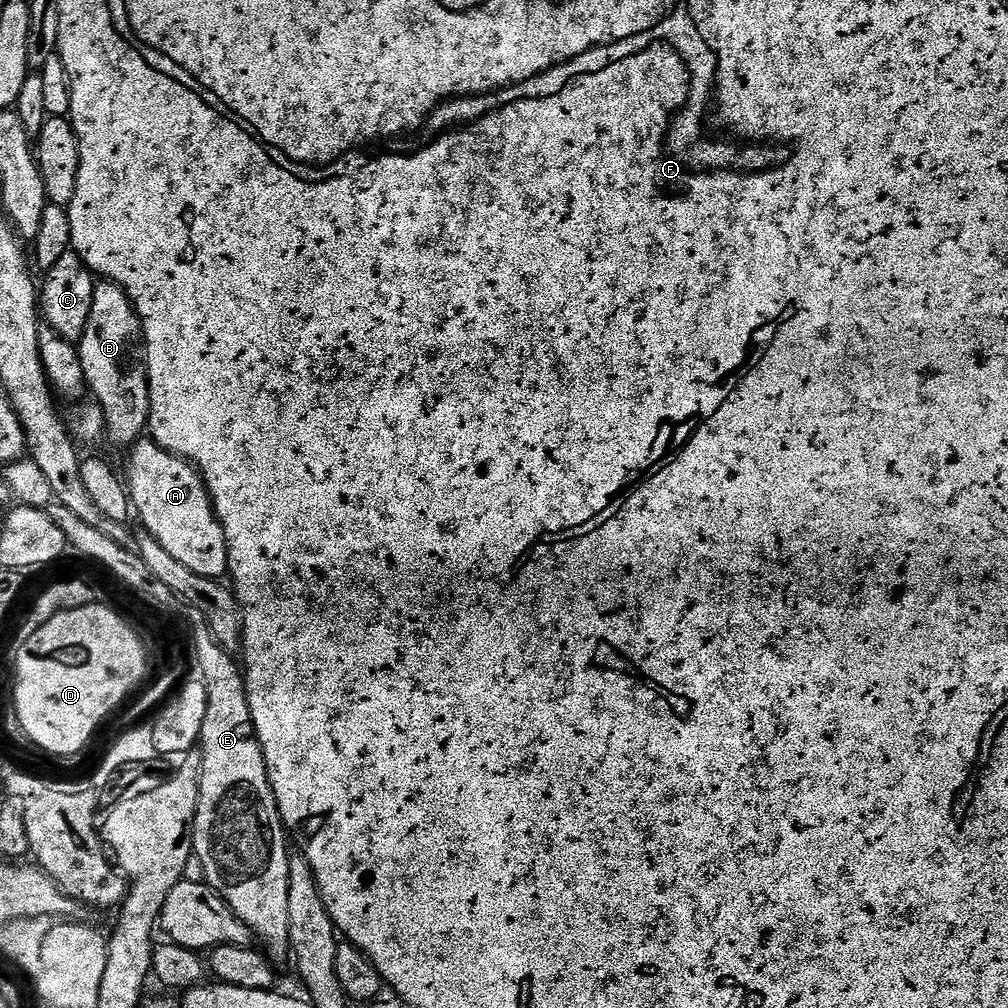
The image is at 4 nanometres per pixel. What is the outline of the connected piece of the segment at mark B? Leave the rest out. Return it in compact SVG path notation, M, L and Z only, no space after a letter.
M111 282L97 283L94 290L94 302L90 306L90 318L86 330L78 341L78 351L82 370L85 372L87 391L94 397L95 403L104 415L106 441L116 448L131 449L145 435L148 426L148 362L144 350L144 329L140 326L140 315L129 302L122 288Z

